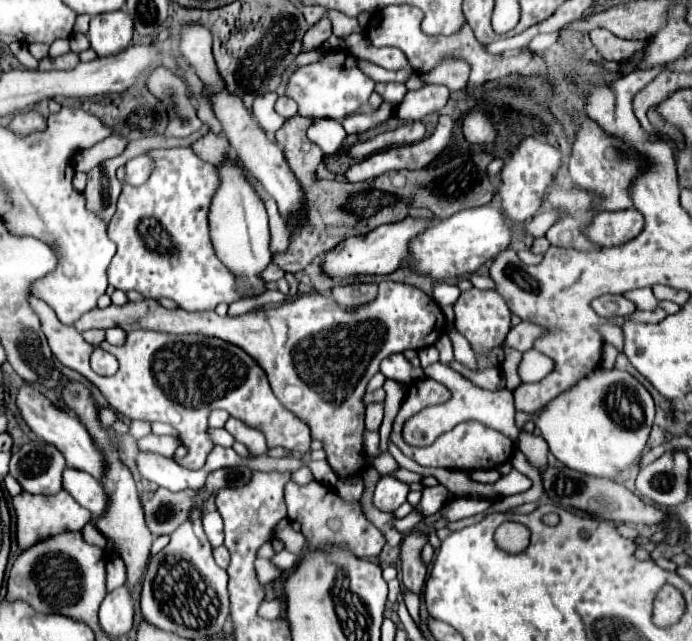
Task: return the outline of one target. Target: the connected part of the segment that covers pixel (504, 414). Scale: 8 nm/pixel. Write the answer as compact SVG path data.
M440 362L428 366L424 370L424 374L428 378L434 378L436 382L442 382L452 392L452 402L427 407L420 410L418 414L414 414L414 418L406 420L404 440L410 446L430 446L440 434L444 434L446 430L454 428L458 422L466 422L466 420L478 420L478 422L482 422L486 426L492 426L494 430L498 430L502 434L508 434L508 438L514 438L514 444L518 446L518 434L520 432L518 432L516 422L514 422L516 410L514 410L514 398L512 398L510 390L502 388L502 390L490 392L490 390L484 390L484 388L478 388L476 384L466 380L460 372L456 372L450 366L444 366Z

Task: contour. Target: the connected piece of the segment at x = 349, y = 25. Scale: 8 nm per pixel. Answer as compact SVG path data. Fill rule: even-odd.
M330 10L330 18L332 18L334 34L336 34L338 38L344 38L344 36L348 36L348 34L352 34L352 32L362 32L356 18L348 18L346 14L334 12L334 10Z

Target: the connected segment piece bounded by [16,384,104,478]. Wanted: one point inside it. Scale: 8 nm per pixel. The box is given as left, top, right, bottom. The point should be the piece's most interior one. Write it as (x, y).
(55, 426)

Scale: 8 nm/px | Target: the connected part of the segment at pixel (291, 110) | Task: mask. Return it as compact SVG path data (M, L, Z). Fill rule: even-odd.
M280 96L280 98L276 100L276 104L274 104L274 110L276 110L280 116L290 118L290 116L296 114L296 102L290 100L290 98L286 98L286 96Z

